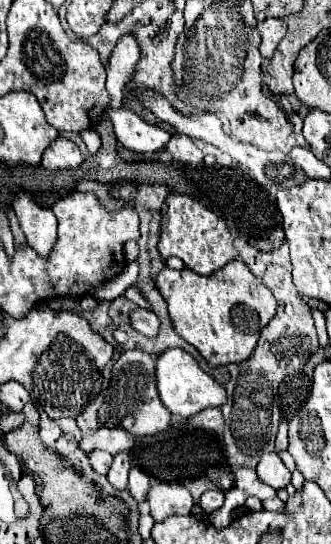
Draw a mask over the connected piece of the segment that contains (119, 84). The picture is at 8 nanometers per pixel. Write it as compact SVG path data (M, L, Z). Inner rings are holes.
M123 36L107 66L107 92L111 94L111 106L119 108L123 98L123 86L133 74L133 66L139 60L139 48L133 36Z

